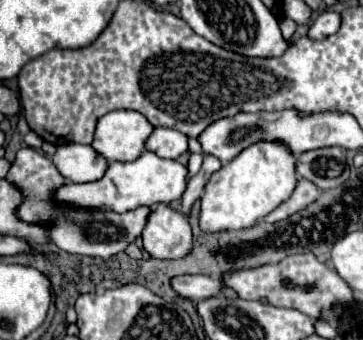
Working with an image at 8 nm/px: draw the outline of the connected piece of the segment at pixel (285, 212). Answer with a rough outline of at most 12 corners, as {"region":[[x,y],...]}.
{"region":[[300,179],[290,199],[264,217],[282,221],[318,199],[320,189]]}

